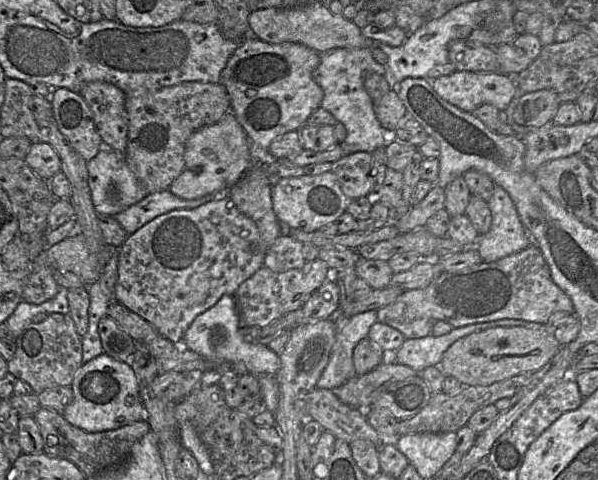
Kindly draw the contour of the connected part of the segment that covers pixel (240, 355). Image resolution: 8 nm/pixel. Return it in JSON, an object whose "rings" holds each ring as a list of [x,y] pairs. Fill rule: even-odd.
{"rings":[[[223,295],[214,306],[194,319],[183,337],[182,347],[196,352],[213,364],[243,363],[252,375],[275,376],[281,366],[279,354],[254,340],[241,337],[239,322],[234,295]]]}

